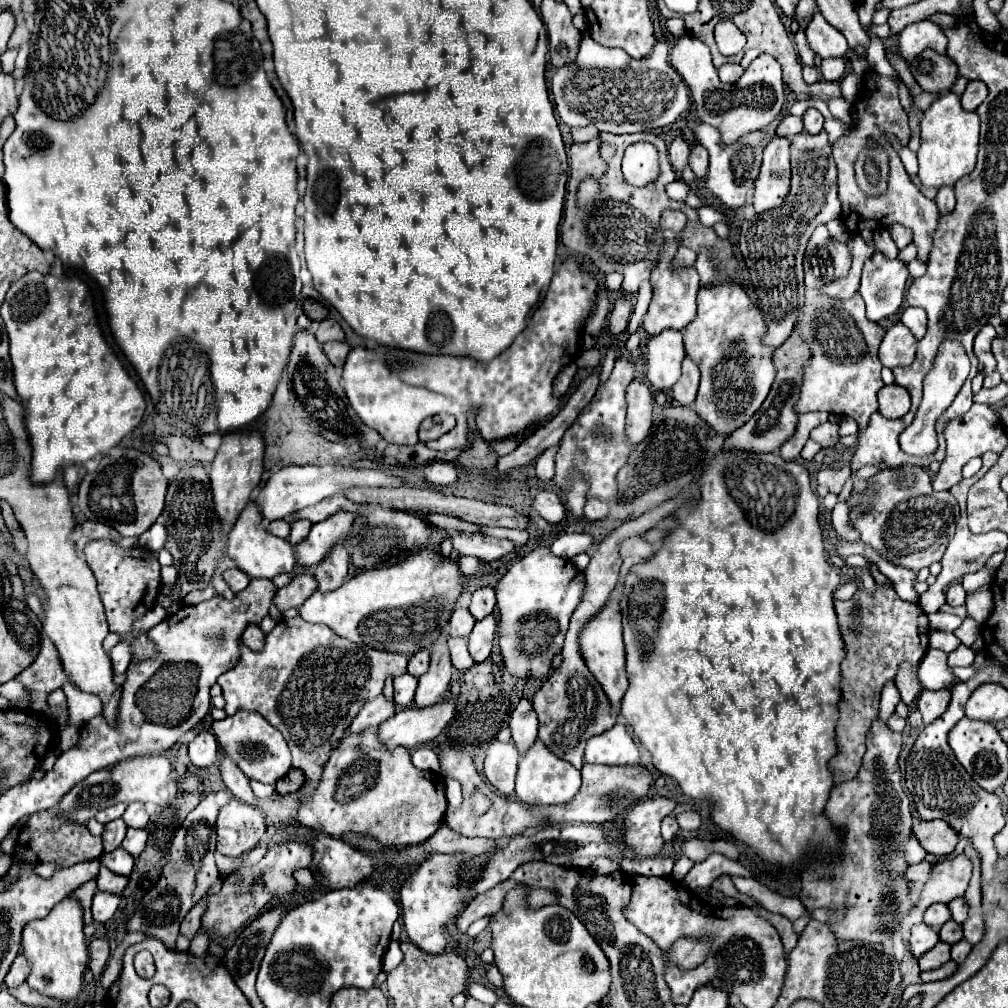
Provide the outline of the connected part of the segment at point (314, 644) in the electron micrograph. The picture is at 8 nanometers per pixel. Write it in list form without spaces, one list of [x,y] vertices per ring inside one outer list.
[[[298,616],[290,620],[286,618],[280,620],[274,626],[274,630],[266,636],[266,646],[262,652],[252,652],[248,648],[242,648],[240,662],[232,670],[222,674],[218,678],[218,684],[222,686],[224,692],[224,700],[226,700],[224,710],[228,716],[232,716],[236,710],[254,710],[282,732],[292,752],[292,768],[302,770],[306,776],[304,786],[298,790],[300,802],[310,802],[314,790],[318,788],[318,782],[322,778],[322,768],[328,762],[332,748],[342,740],[348,726],[360,712],[360,708],[374,696],[380,696],[386,678],[390,676],[396,678],[402,674],[406,674],[404,654],[392,654],[374,648],[360,650],[358,644],[340,638],[328,626],[310,624]]]

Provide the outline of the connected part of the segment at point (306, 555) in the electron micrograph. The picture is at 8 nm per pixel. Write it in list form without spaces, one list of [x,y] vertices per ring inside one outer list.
[[[336,512],[330,518],[314,524],[310,536],[302,544],[294,546],[298,564],[316,566],[318,562],[322,562],[330,554],[332,546],[348,538],[354,522],[356,522],[354,512]]]

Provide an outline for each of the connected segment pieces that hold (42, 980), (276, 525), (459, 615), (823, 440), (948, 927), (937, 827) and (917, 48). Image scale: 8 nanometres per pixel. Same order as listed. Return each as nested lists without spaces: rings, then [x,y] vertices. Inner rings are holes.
[[[64,898],[42,920],[32,920],[22,932],[22,952],[32,962],[28,986],[54,1000],[74,1000],[82,990],[82,978],[88,964],[88,944],[82,932],[82,908],[76,900]]]
[[[274,520],[274,522],[268,522],[266,524],[266,530],[278,538],[288,538],[290,534],[290,524],[288,520]]]
[[[456,608],[450,618],[450,636],[466,638],[474,628],[474,616],[468,612],[468,608]]]
[[[826,422],[820,428],[814,428],[810,438],[820,446],[834,446],[838,442],[838,422]]]
[[[948,920],[942,928],[940,928],[940,940],[948,942],[948,944],[956,944],[962,940],[962,926],[956,924],[954,920]]]
[[[922,820],[914,826],[914,834],[922,848],[932,854],[952,854],[958,844],[958,832],[954,832],[944,820]]]
[[[920,20],[904,26],[904,30],[898,34],[898,54],[902,54],[902,58],[910,64],[910,60],[914,60],[926,48],[944,54],[946,42],[948,40],[938,24],[930,20]]]

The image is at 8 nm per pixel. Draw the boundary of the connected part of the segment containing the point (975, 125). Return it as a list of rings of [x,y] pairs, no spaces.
[[[954,92],[940,96],[922,116],[922,144],[918,150],[920,162],[920,182],[926,188],[944,188],[954,186],[962,176],[970,174],[976,166],[978,154],[978,134],[980,134],[980,118],[976,112],[966,112],[960,106],[960,98]]]

